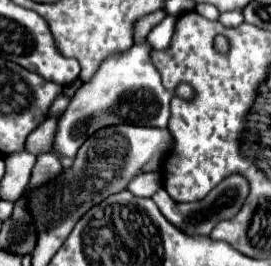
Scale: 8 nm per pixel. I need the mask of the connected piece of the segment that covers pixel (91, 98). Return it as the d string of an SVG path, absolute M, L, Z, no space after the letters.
M143 40L140 43L134 43L124 53L110 55L100 65L98 73L76 91L76 95L72 97L70 105L66 107L66 111L62 113L62 117L58 121L58 135L56 135L54 151L38 157L28 187L44 185L48 179L56 177L62 171L60 155L74 157L82 143L98 129L108 127L108 125L118 125L118 123L166 127L168 117L170 117L170 109L168 109L170 99L173 96L179 96L186 100L194 97L193 88L186 83L180 84L173 92L164 89L164 85L160 81L160 73L150 60L151 51L152 47L148 41Z

